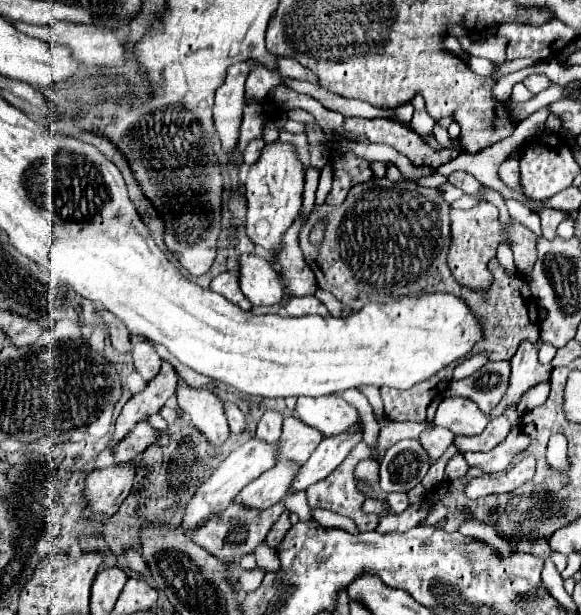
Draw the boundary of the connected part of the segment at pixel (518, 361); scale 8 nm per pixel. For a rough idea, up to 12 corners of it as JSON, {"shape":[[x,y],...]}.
{"shape":[[521,342],[511,358],[511,380],[497,418],[521,396],[549,380],[551,366],[537,360],[537,344]]}

